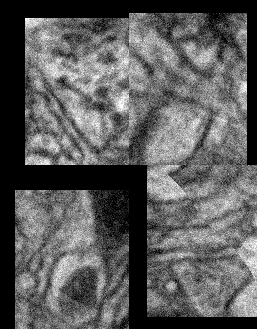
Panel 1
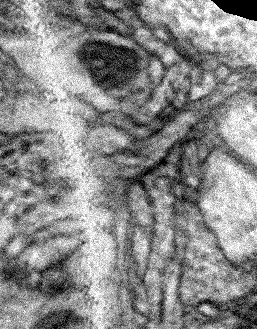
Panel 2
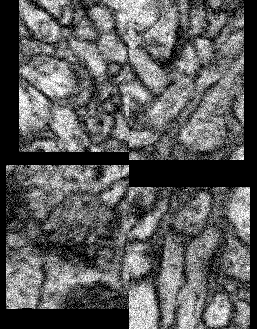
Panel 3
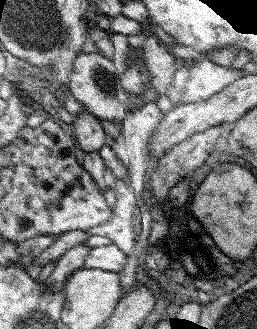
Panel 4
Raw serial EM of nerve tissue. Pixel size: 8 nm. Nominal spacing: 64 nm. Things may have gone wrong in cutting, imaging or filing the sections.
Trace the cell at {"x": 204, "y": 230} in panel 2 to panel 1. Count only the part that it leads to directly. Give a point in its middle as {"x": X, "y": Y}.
{"x": 206, "y": 282}

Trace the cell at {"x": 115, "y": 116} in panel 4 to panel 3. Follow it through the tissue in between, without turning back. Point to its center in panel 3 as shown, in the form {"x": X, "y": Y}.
{"x": 54, "y": 77}

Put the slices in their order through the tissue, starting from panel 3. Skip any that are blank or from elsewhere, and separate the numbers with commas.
3, 4, 1, 2

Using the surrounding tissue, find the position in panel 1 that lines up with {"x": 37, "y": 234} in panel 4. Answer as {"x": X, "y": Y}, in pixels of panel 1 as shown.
{"x": 60, "y": 99}

